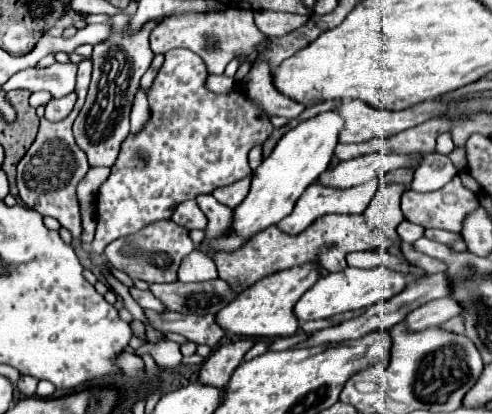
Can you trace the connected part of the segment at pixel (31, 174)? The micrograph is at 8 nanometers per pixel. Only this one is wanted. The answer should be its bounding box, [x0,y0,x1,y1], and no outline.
[17,59,91,239]

